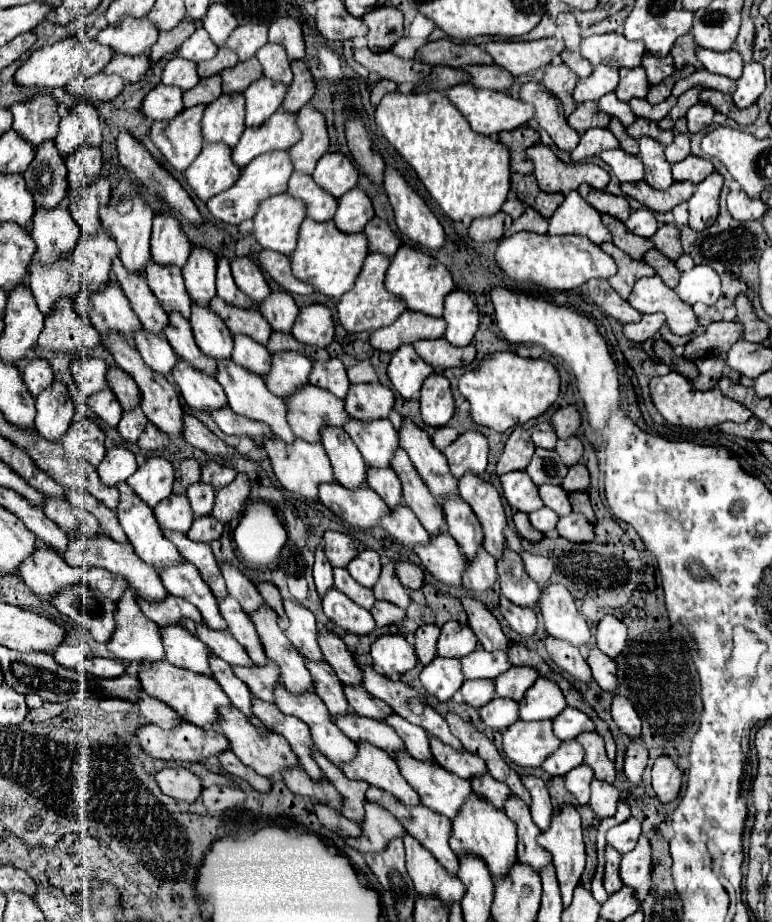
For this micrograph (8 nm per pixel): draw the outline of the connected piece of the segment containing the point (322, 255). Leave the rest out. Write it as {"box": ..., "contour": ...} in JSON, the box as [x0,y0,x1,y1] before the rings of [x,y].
{"box":[291,218,369,298],"contour":[[[305,218],[301,224],[297,248],[291,254],[293,274],[299,280],[311,284],[317,292],[339,298],[349,288],[353,288],[367,254],[369,254],[369,242],[365,240],[363,232],[345,236],[345,232],[343,234],[337,232],[337,226],[333,224],[333,220],[325,220],[325,222],[317,224],[317,220]]]}

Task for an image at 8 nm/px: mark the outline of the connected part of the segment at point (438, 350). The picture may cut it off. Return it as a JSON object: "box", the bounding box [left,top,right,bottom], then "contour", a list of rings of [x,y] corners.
{"box":[413,338,475,370],"contour":[[[437,338],[437,340],[419,340],[413,344],[417,354],[429,362],[435,370],[447,370],[453,366],[467,366],[473,362],[475,358],[475,346],[453,346],[449,344],[445,338]]]}

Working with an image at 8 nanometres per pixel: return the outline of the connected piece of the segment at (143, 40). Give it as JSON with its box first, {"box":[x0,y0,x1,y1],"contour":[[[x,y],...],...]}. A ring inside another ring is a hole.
{"box":[95,16,157,56],"contour":[[[125,16],[125,20],[119,20],[113,26],[107,26],[99,36],[95,38],[99,44],[111,46],[115,52],[123,52],[129,56],[137,56],[147,52],[157,42],[157,28],[149,24],[149,18],[143,16],[141,20],[133,16]]]}

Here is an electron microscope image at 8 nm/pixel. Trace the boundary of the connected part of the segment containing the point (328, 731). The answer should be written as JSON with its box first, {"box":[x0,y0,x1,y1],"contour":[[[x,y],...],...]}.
{"box":[273,682,357,766],"contour":[[[279,682],[277,688],[273,690],[275,698],[273,702],[277,704],[277,708],[283,712],[283,714],[291,714],[291,716],[297,716],[301,718],[307,726],[309,726],[309,732],[311,732],[311,740],[315,744],[315,748],[319,752],[323,752],[335,766],[343,764],[343,762],[349,762],[355,754],[357,754],[357,746],[331,722],[329,718],[329,710],[325,708],[325,704],[321,702],[321,698],[313,692],[301,692],[301,694],[293,694],[293,692],[287,692],[285,686]]]}

